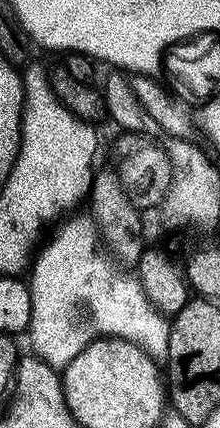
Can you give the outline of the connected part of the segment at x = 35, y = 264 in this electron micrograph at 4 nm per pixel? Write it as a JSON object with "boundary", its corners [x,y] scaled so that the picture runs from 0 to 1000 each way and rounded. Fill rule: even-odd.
{"boundary":[[[391,500],[355,502],[291,509],[245,533],[255,535],[250,561],[214,570],[200,565],[173,579],[132,626],[132,645],[141,643],[132,668],[145,694],[132,785],[141,783],[141,811],[159,818],[145,822],[173,836],[200,839],[232,857],[282,862],[314,853],[314,843],[332,843],[332,834],[350,834],[350,825],[368,825],[368,815],[395,811],[423,787],[536,787],[623,806],[686,839],[755,841],[777,764],[764,738],[723,729],[686,710],[677,694],[659,694],[609,640],[577,636],[573,643],[559,633],[518,633],[505,626],[509,607],[459,584],[450,535],[432,528],[427,512]],[[395,671],[432,671],[432,699]],[[377,717],[395,724],[400,741],[414,743],[400,755],[373,745]]]}

